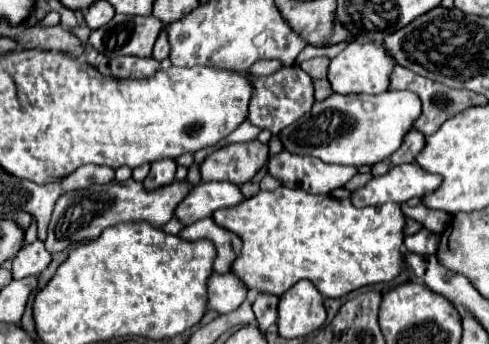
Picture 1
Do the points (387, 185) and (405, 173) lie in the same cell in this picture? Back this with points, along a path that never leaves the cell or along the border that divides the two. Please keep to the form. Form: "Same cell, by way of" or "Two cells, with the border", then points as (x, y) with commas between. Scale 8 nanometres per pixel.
Same cell, by way of (401, 185)

